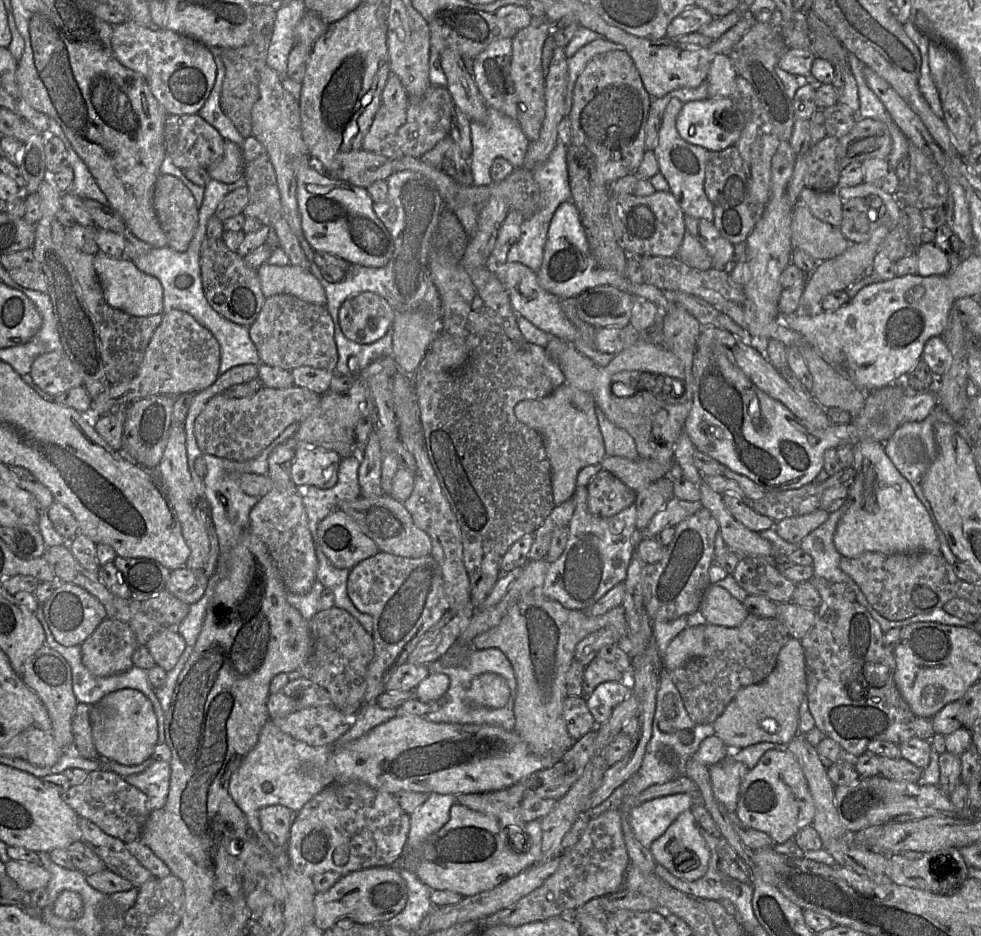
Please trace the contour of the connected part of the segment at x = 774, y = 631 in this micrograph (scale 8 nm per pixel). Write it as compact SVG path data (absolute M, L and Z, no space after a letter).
M749 613L737 627L706 623L704 653L680 668L668 670L690 718L696 724L713 724L740 688L768 677L776 666L780 650L790 638L787 628L776 617L764 618Z

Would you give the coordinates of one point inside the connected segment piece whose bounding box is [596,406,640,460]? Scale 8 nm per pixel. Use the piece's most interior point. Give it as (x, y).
(618, 442)

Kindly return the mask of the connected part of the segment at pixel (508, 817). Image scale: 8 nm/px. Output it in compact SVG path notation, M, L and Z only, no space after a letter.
M523 781L512 786L485 793L457 795L457 803L497 819L509 837L512 831L524 833L526 822L521 817L521 804L525 795Z

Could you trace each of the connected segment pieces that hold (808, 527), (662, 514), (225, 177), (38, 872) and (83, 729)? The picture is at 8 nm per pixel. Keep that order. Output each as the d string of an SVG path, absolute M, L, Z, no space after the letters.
M818 509L816 511L775 522L774 529L778 535L789 543L799 544L800 541L823 524L830 513Z
M676 497L668 500L665 505L653 516L643 536L653 538L666 527L675 527L681 521L691 517L701 509L699 502L680 500Z
M224 141L224 153L206 168L213 180L234 183L244 175L244 161L241 148L231 141Z
M11 859L5 867L8 876L28 893L47 888L50 881L50 873L42 865Z
M78 702L72 719L73 751L89 760L101 760L94 745L90 715L91 706Z

